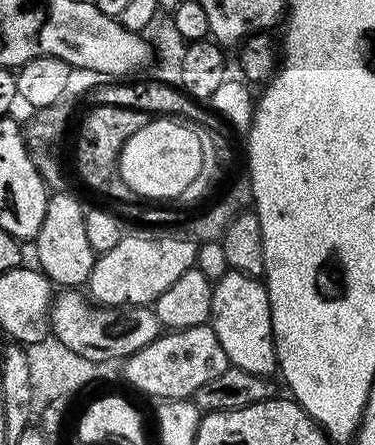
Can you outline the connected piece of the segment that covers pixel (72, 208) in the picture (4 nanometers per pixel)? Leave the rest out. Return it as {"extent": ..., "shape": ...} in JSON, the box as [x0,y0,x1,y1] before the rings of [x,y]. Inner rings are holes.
{"extent":[33,190,97,290],"shape":[[[59,190],[47,197],[47,209],[45,210],[45,222],[41,222],[41,230],[35,235],[33,247],[35,247],[35,256],[37,267],[52,285],[58,286],[63,290],[75,290],[80,286],[86,285],[91,278],[91,271],[97,259],[97,253],[93,246],[89,246],[89,238],[85,234],[85,218],[87,212],[83,204],[75,196],[70,196],[67,190]]]}

